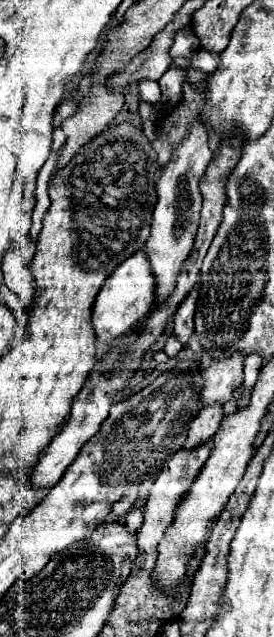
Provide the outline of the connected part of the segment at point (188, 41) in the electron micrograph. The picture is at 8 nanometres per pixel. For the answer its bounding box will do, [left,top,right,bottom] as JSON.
[169,27,199,57]

